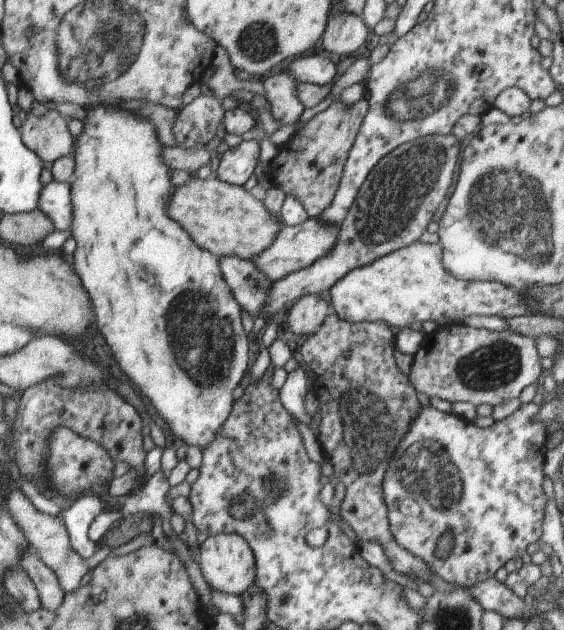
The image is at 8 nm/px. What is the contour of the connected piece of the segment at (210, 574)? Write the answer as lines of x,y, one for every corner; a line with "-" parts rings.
231,532
207,536
198,545
198,549
196,563
209,588
238,596
254,583
254,578
257,576
257,564
253,549
243,536

